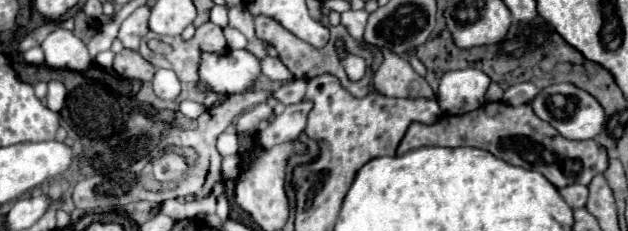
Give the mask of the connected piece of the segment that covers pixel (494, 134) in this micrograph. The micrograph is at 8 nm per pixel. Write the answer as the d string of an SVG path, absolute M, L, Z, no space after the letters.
M488 102L482 108L462 114L462 116L442 116L436 124L410 124L404 140L398 146L398 154L420 146L474 146L492 152L494 156L544 174L556 188L564 188L570 184L588 186L596 174L602 174L608 168L606 148L596 144L594 140L578 142L568 140L558 134L548 122L542 122L530 104L508 106L504 102Z

